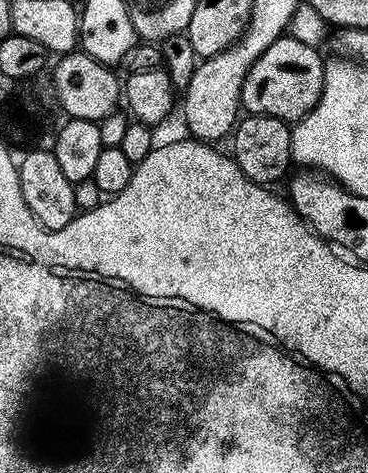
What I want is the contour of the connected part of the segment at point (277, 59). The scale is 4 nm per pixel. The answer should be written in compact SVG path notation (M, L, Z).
M284 37L273 41L251 66L245 77L241 107L252 115L268 115L291 125L315 108L323 92L324 56L319 56L307 43Z

